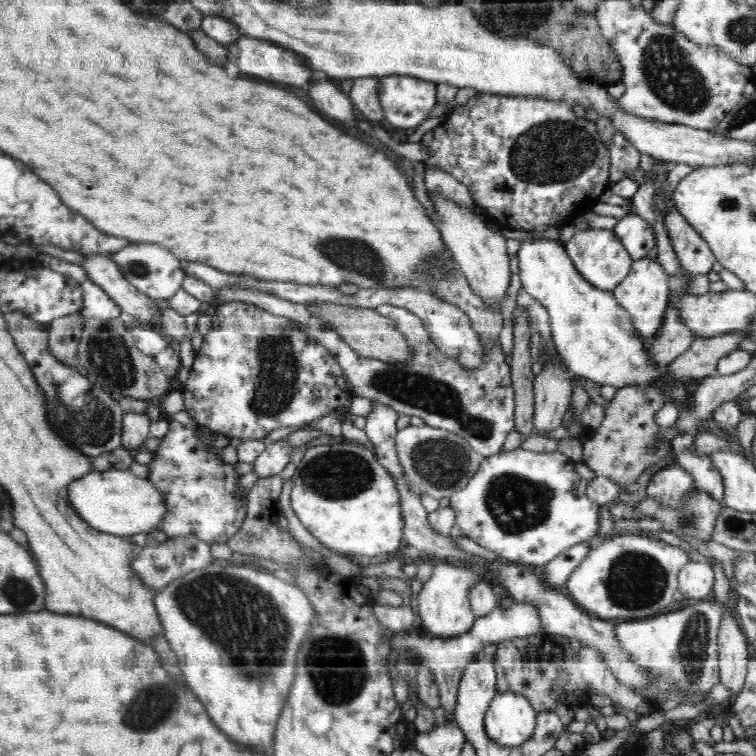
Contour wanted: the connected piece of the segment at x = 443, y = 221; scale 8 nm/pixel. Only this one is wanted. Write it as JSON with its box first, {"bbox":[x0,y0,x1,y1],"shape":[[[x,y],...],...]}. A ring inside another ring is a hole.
{"bbox":[429,192,510,314],"shape":[[[429,192],[438,220],[438,230],[443,238],[446,250],[455,259],[456,266],[464,273],[474,293],[488,304],[488,308],[500,314],[500,306],[508,296],[510,288],[510,255],[506,249],[506,238],[486,225],[486,218],[481,214],[437,192]]]}

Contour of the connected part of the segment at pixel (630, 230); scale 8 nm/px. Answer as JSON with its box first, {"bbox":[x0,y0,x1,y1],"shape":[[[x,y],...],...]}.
{"bbox":[613,214,657,260],"shape":[[[628,214],[621,218],[613,231],[632,260],[648,256],[648,252],[657,245],[653,228],[637,214]]]}

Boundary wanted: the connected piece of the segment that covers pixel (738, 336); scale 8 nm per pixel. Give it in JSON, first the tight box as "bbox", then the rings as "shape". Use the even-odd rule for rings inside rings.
{"bbox":[669,331,744,380],"shape":[[[731,331],[711,338],[698,338],[669,365],[674,379],[701,380],[716,374],[718,361],[739,348],[744,331]]]}

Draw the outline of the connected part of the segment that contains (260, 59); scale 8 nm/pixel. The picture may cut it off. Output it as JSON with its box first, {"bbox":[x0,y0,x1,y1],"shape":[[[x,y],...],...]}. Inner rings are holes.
{"bbox":[228,35,312,86],"shape":[[[242,35],[228,49],[228,62],[232,62],[244,72],[260,78],[268,78],[274,82],[284,82],[284,84],[294,84],[294,86],[304,86],[312,82],[312,68],[304,62],[304,57],[296,51],[290,51],[284,47],[276,46],[265,40],[258,40]]]}

